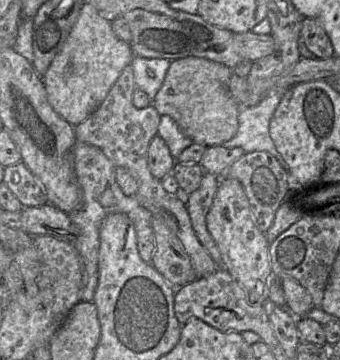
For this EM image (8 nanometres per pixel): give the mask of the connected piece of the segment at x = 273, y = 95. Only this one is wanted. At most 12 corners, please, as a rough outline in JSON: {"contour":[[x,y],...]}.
{"contour":[[286,91],[239,107],[237,133],[223,145],[268,152],[288,172],[270,121]]}

